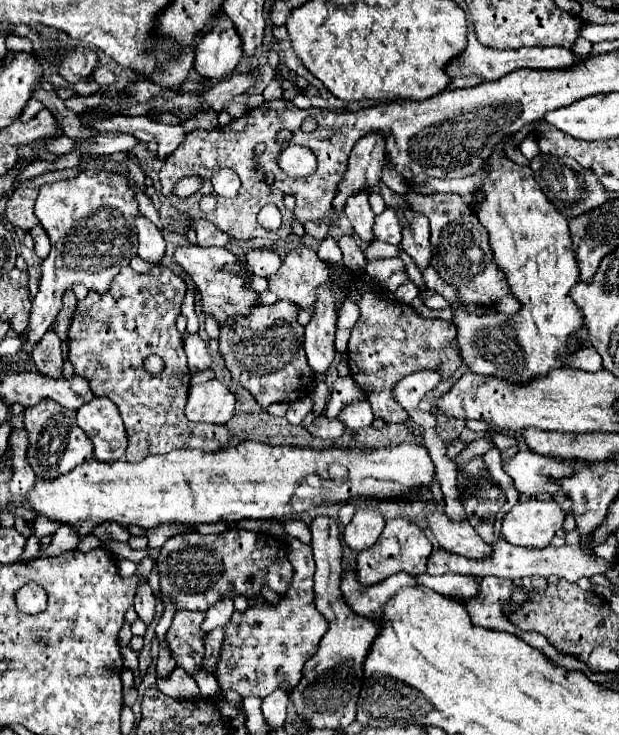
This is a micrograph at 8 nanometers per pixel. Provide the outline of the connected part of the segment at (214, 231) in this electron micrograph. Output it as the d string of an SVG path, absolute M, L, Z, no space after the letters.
M194 221L194 229L198 235L198 245L200 247L228 247L230 245L230 237L226 233L222 233L216 225L208 223L208 221Z

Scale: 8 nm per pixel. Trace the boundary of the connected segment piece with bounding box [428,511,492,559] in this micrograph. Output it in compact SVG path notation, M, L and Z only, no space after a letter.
M432 511L428 515L428 525L438 543L454 555L462 555L466 559L486 559L492 555L492 547L482 541L468 521L454 523L446 517L446 513Z

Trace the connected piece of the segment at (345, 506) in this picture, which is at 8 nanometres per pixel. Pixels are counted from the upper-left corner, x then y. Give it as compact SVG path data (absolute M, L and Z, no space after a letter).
M351 501L342 503L339 510L339 518L338 518L339 522L343 526L346 526L348 523L350 523L355 511L356 508Z

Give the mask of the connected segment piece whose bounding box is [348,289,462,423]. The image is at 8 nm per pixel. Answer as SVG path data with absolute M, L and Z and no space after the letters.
M378 289L362 295L358 301L360 319L348 341L348 367L352 379L370 401L374 415L390 423L402 423L408 419L408 413L394 399L394 385L402 377L424 369L434 369L442 379L450 379L462 365L462 359L452 321L422 319L410 305L382 299L382 293L384 291Z

